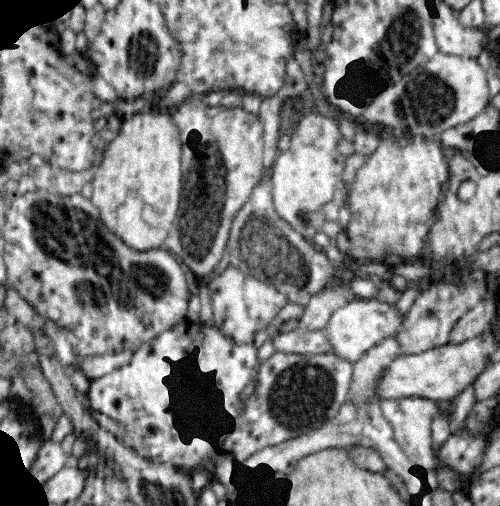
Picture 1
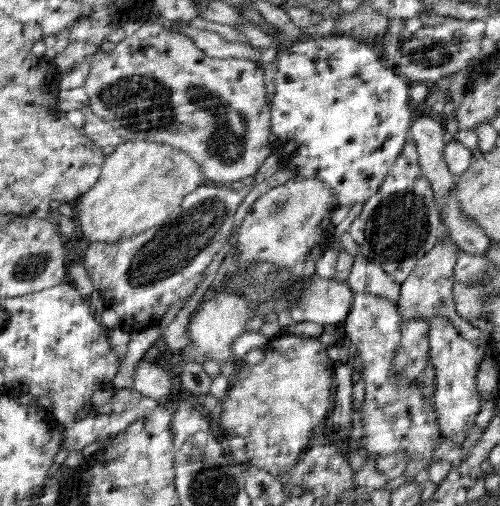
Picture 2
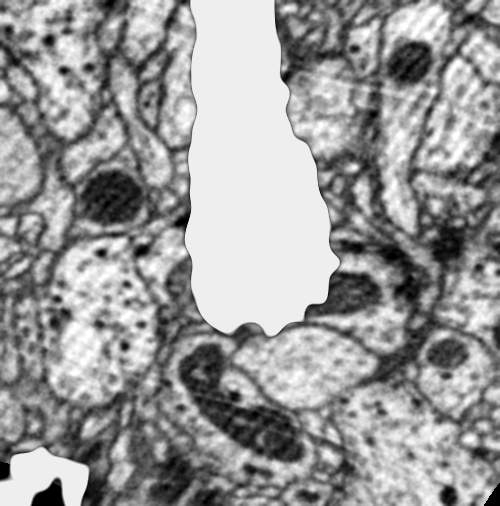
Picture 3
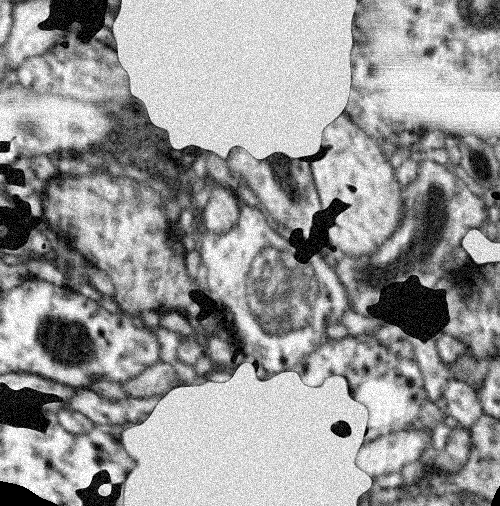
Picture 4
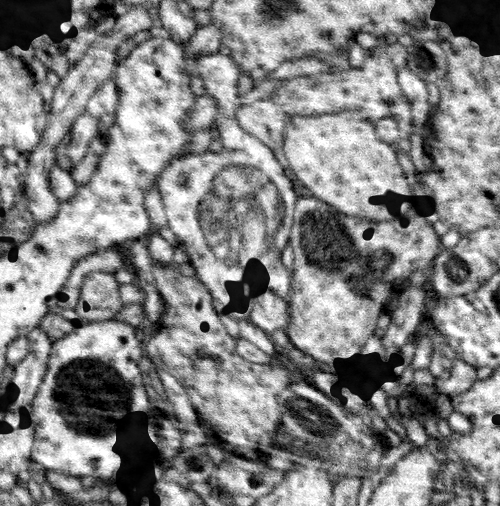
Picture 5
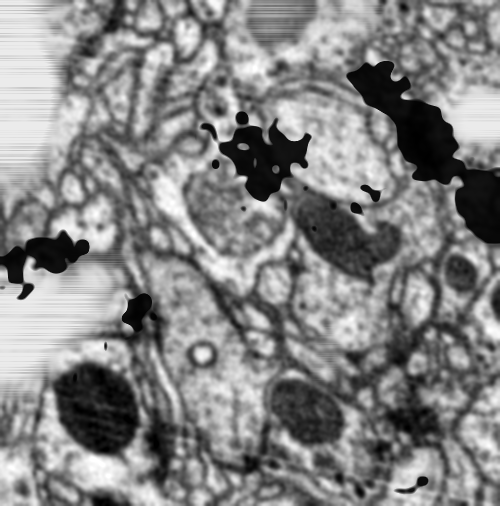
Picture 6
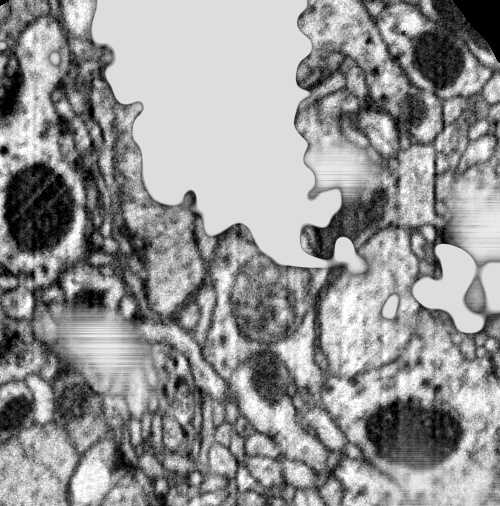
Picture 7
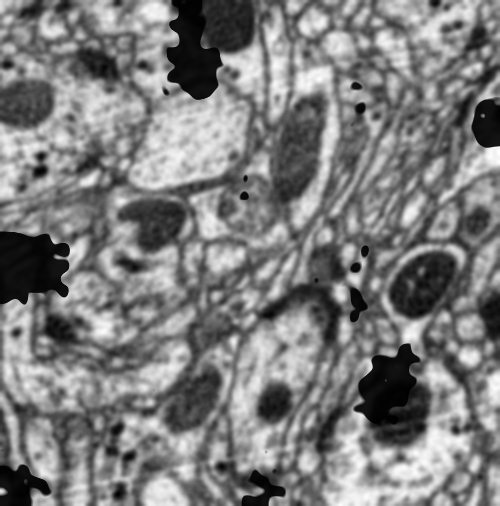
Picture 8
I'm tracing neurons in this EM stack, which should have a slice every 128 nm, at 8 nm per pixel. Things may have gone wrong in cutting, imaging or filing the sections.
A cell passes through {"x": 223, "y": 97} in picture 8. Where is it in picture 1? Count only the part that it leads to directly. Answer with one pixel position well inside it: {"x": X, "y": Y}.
{"x": 136, "y": 192}

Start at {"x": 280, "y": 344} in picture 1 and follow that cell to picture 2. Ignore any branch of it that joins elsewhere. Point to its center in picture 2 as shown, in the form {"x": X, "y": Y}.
{"x": 366, "y": 277}

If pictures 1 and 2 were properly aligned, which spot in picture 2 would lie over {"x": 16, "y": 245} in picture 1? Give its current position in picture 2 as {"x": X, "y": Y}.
{"x": 121, "y": 59}

